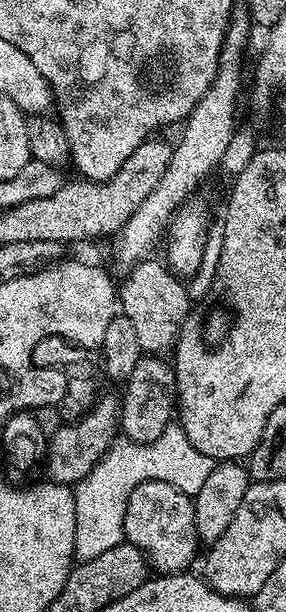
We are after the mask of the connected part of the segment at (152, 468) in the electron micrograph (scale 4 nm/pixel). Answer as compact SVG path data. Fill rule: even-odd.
M179 423L168 425L159 439L146 445L128 439L114 440L97 460L97 466L82 481L78 481L73 489L74 558L78 562L95 559L95 555L103 555L103 551L111 551L111 547L125 541L123 519L127 515L127 499L131 499L131 491L135 491L139 483L166 481L183 487L190 495L196 495L199 487L203 487L203 483L211 475L214 464L207 455L203 455L203 451L195 451L195 447L191 447L191 439L187 439Z

